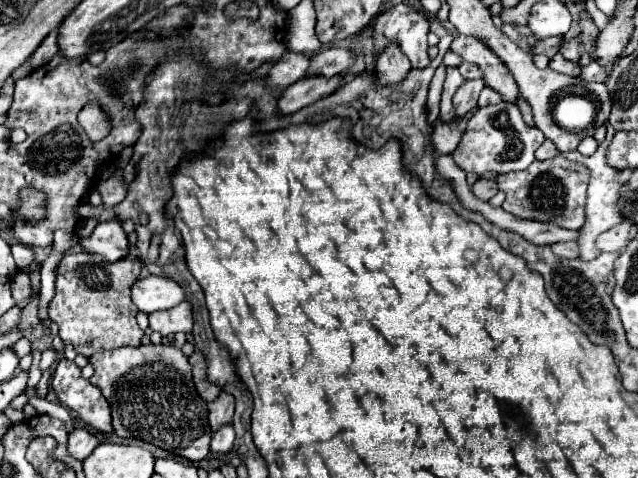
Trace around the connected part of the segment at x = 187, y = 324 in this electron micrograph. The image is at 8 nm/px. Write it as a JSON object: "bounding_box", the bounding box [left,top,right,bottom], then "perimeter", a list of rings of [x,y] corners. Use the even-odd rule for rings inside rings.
{"bounding_box":[150,301,192,337],"perimeter":[[[182,301],[180,305],[166,309],[166,311],[154,311],[150,313],[150,329],[162,333],[164,337],[184,331],[192,331],[192,307],[188,301]]]}

